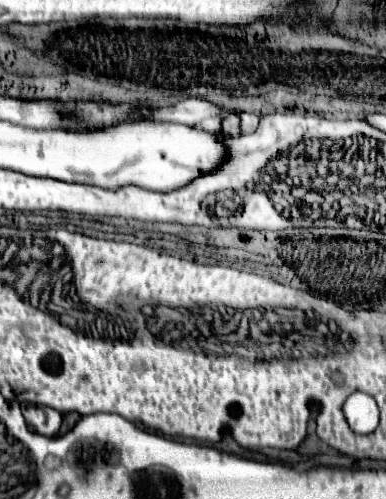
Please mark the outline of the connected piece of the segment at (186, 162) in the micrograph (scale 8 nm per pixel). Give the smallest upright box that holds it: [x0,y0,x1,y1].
[61,120,229,192]

